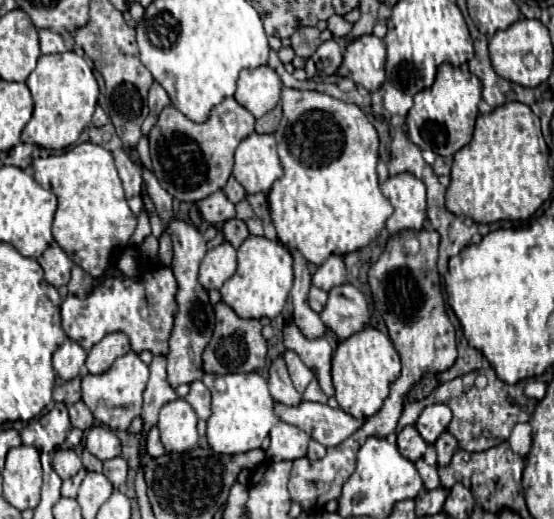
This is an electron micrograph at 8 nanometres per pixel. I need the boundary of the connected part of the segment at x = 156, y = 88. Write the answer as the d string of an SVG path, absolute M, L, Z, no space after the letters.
M154 81L150 87L150 95L148 95L148 105L150 105L150 113L152 115L160 115L162 109L166 109L170 105L170 97L168 93Z

